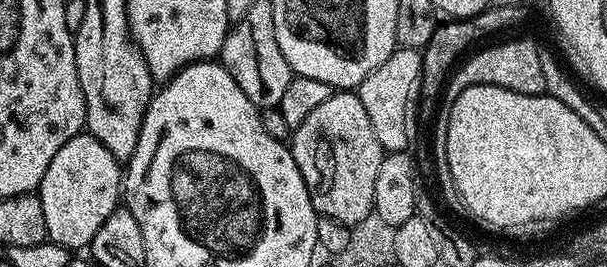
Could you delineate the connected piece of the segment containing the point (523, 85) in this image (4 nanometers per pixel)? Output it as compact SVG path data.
M516 37L513 41L504 40L508 39L485 44L463 58L462 64L449 76L442 90L445 102L451 103L454 99L458 99L458 95L462 95L466 87L478 87L479 85L506 87L506 91L518 91L518 95L546 94L546 79L542 72L542 55L540 54L541 46L535 45L528 37Z

